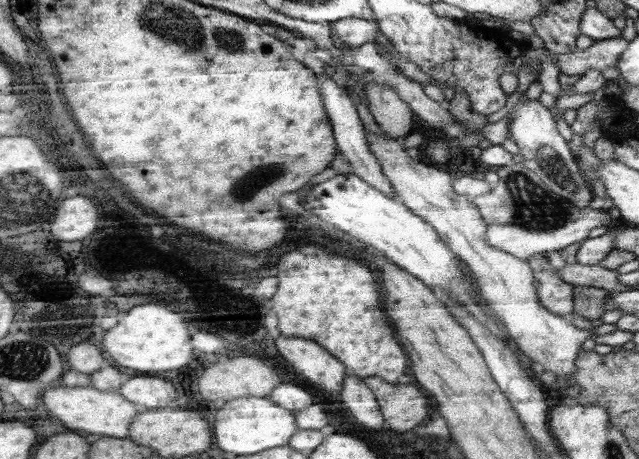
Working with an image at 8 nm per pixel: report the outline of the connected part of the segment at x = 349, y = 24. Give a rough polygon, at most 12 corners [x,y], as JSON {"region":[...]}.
{"region":[[347,18],[328,24],[349,47],[375,42],[375,20]]}

